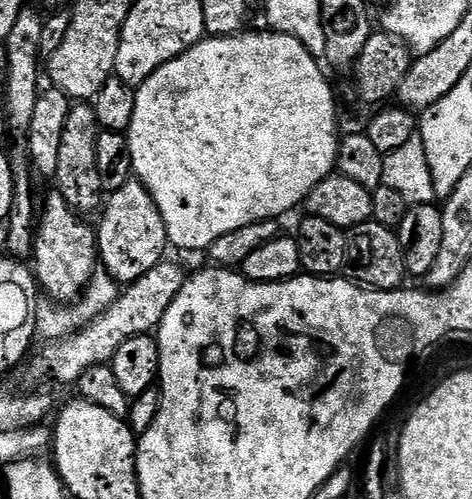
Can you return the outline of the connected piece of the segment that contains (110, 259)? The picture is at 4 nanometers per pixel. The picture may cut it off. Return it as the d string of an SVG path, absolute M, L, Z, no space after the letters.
M136 178L124 182L120 190L105 197L101 209L102 221L96 224L98 233L98 259L101 267L119 285L125 286L144 278L152 266L163 263L162 256L168 249L164 218L152 198L152 194Z

